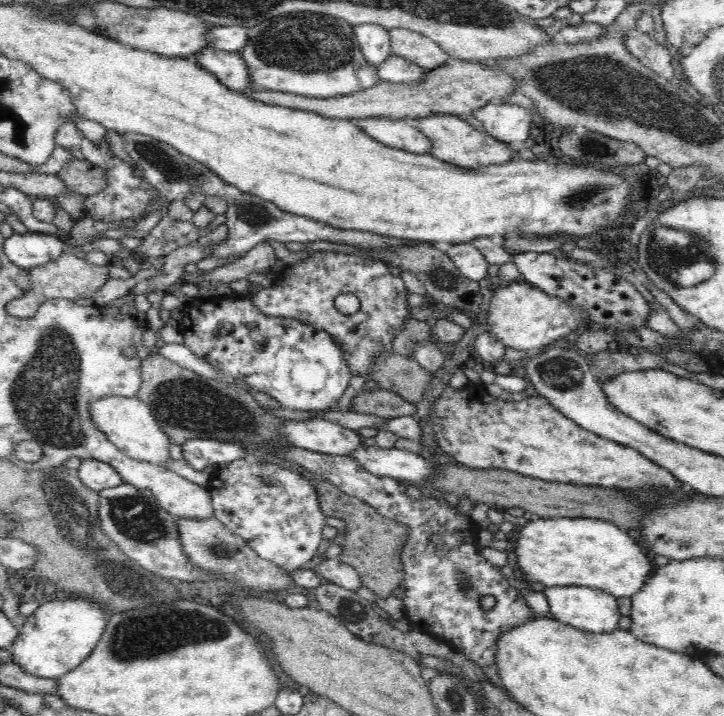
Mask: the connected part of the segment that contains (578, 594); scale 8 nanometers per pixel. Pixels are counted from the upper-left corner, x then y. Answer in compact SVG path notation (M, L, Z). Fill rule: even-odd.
M574 585L546 587L542 592L550 605L551 616L560 623L577 628L579 631L594 632L595 634L606 634L619 629L619 620L622 614L619 612L616 597L610 593Z

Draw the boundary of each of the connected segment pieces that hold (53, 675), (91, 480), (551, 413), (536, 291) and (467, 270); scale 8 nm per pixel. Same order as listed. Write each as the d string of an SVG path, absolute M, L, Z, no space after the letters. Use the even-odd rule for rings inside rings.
M45 600L20 628L17 640L8 648L13 662L26 673L46 679L58 679L74 668L97 648L110 613L90 600Z
M81 459L78 475L82 483L98 493L105 488L112 488L124 482L115 468L101 460Z
M470 382L464 388L452 388L448 385L433 403L434 406L430 410L430 422L432 422L438 448L452 456L460 465L475 469L502 469L548 482L556 481L587 487L602 486L632 490L644 485L656 485L672 487L672 489L688 488L681 480L665 468L648 460L641 452L588 432L554 409L549 400L534 395L532 392L524 400L506 401L496 399L488 393L484 383Z
M528 281L497 283L493 289L487 317L488 333L508 348L538 352L555 340L564 339L587 320L584 309L574 307L572 303L550 295Z
M473 244L452 245L446 253L466 278L474 281L486 278L488 268L486 257Z

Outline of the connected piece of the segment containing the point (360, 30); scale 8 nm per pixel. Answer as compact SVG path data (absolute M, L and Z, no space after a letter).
M362 23L353 26L353 31L366 62L378 68L391 53L390 30L378 24Z

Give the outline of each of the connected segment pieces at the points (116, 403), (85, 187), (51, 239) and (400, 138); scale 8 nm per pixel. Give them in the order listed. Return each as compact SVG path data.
M108 395L91 403L89 415L96 428L101 430L110 442L130 458L166 467L165 462L172 459L168 451L168 445L172 442L160 428L157 417L146 402L138 397Z
M78 159L68 161L57 176L70 191L84 198L99 194L107 188L105 171Z
M28 231L6 238L3 249L15 266L30 270L56 261L64 248L65 241L56 235Z
M371 117L355 123L367 136L387 146L416 155L429 155L431 152L431 141L418 128L409 126L404 119Z

